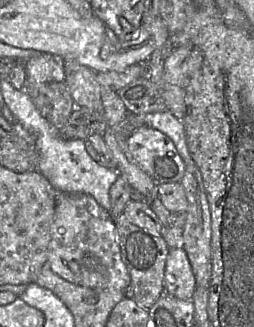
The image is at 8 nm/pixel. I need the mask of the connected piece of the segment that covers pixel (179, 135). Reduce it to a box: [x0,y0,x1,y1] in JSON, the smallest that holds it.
[138,110,196,165]

